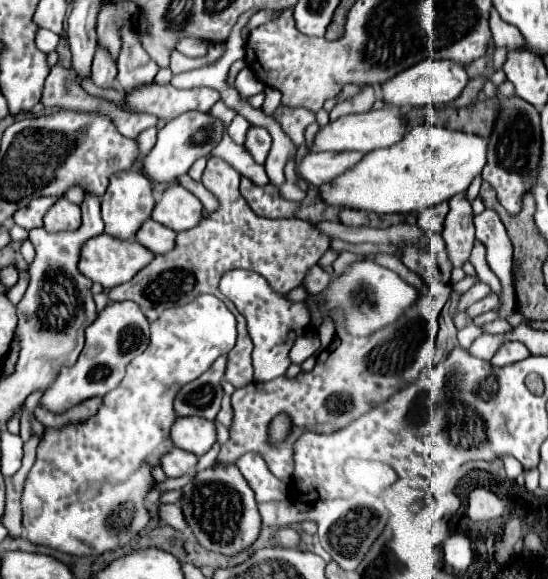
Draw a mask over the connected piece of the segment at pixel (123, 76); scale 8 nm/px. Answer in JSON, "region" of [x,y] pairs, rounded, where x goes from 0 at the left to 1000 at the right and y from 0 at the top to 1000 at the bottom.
{"region":[[[228,40],[221,50],[221,88],[214,98],[214,140],[228,157],[239,157],[246,147],[276,143],[290,123],[290,112],[272,98],[257,78],[257,64],[239,54]]]}

